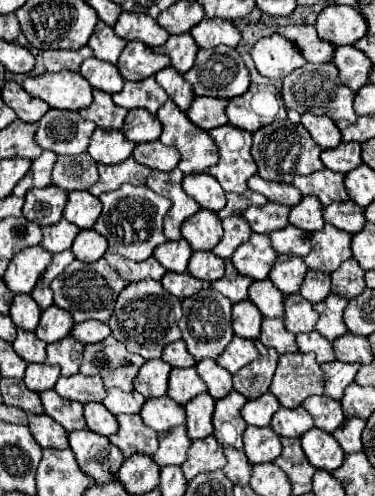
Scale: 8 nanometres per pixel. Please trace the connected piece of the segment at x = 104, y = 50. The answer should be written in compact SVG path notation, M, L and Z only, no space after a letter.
M101 20L97 22L95 32L91 34L87 44L93 48L95 58L111 62L111 64L117 64L117 58L119 58L121 50L125 48L125 42L121 42L121 38L117 38L113 34L113 28L105 26L105 22L101 22Z

